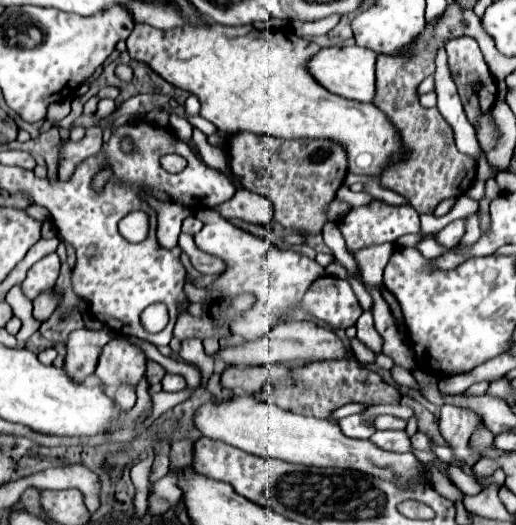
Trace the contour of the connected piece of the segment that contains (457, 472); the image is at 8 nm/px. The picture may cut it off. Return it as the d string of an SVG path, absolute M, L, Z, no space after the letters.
M455 466L448 467L448 477L465 495L474 496L481 492L478 481Z

